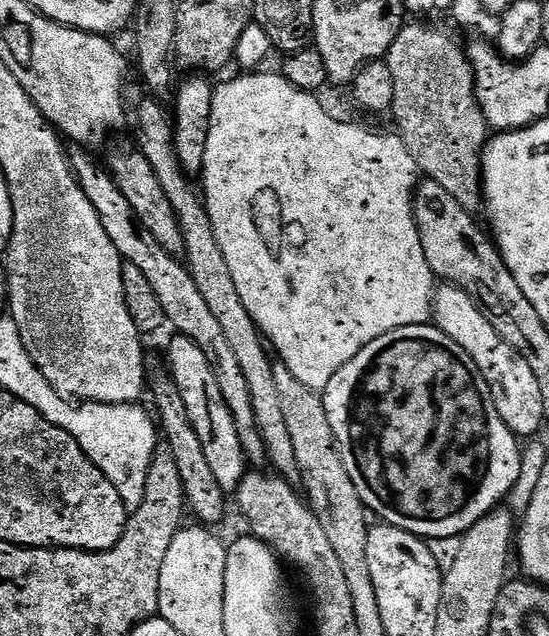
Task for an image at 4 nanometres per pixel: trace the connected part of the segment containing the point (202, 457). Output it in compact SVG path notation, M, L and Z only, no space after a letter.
M150 365L147 370L147 394L153 397L152 409L155 411L156 421L159 423L163 438L167 441L167 449L175 456L175 464L179 468L179 480L183 480L183 492L188 509L198 523L213 524L225 518L225 498L227 492L219 488L219 480L215 480L210 466L207 465L207 455L203 453L203 443L199 441L199 432L195 432L195 424L191 424L191 412L179 396L179 388L175 384L173 375L164 365Z

